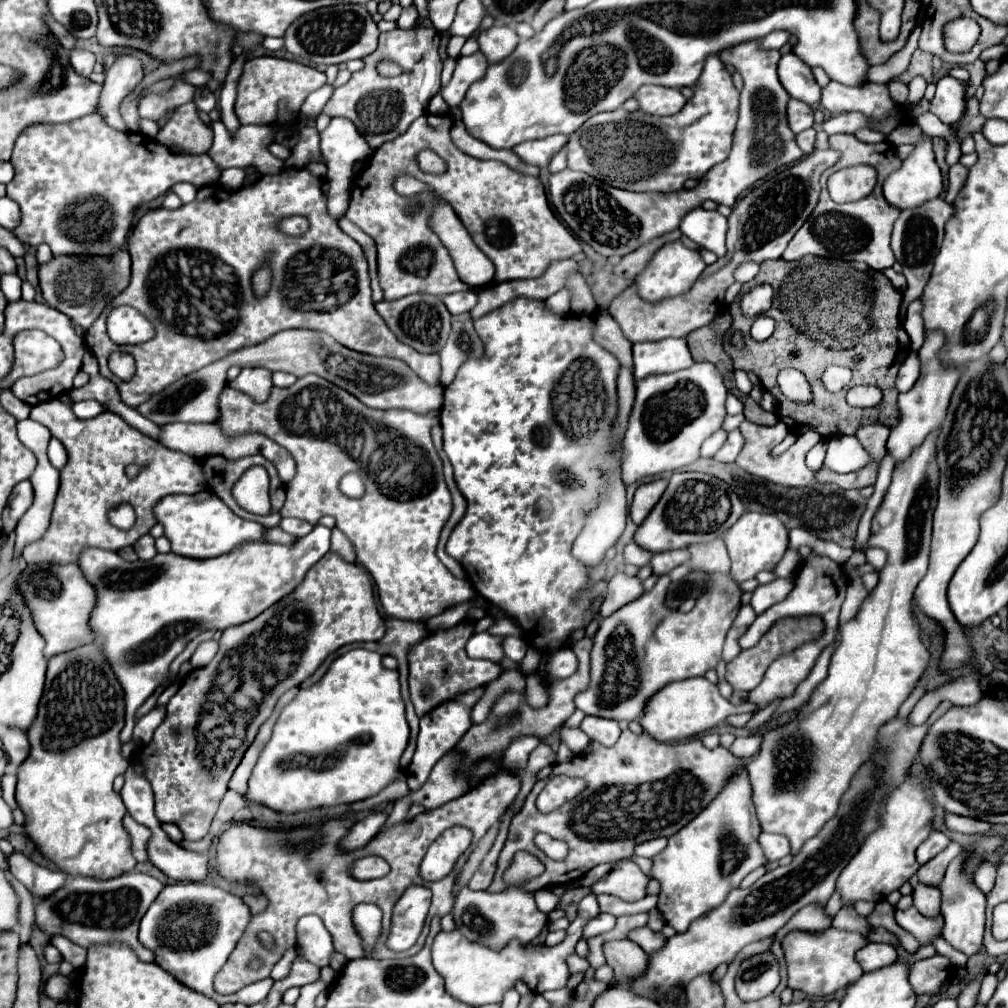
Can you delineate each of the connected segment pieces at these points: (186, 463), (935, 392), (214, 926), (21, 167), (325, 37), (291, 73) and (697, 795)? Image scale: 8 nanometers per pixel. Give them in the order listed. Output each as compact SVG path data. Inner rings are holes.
M53 398L53 400L39 402L39 404L33 406L29 417L33 420L39 420L41 424L46 426L51 432L51 436L57 438L69 454L69 460L67 460L65 468L61 470L61 484L59 484L59 492L57 492L57 498L55 498L51 524L39 540L35 540L35 542L31 542L29 546L23 548L23 558L29 566L39 566L39 564L47 564L47 562L51 562L51 564L55 564L55 562L57 564L77 562L79 552L85 546L95 546L95 548L103 548L103 550L111 550L111 552L117 552L119 548L131 546L143 534L147 534L153 524L157 524L155 516L153 516L153 504L161 496L167 496L167 494L197 494L205 490L205 476L201 472L201 464L199 464L197 458L187 456L183 452L169 450L164 446L161 448L159 442L130 427L118 414L109 410L104 410L94 418L83 420L72 413L70 405L58 398ZM127 464L142 466L143 472L137 478L127 478L125 476L125 466ZM121 502L129 502L135 508L135 514L137 514L135 526L127 532L117 530L107 520L107 510L111 506L121 504Z
M931 332L925 336L925 344L919 350L921 376L909 392L899 394L899 422L891 428L891 434L887 438L887 452L895 460L895 464L905 462L913 454L913 450L923 444L923 440L929 436L929 432L937 430L945 420L949 398L953 394L953 388L957 386L961 372L955 368L941 366L941 362L937 360L937 352L939 352L941 344L943 344L943 336L939 332Z
M201 882L169 884L159 892L159 896L153 900L149 910L141 918L139 942L155 954L155 964L159 964L187 988L207 998L213 998L217 1004L241 1002L251 1006L269 994L273 986L271 978L253 982L229 996L221 996L213 990L213 976L227 962L237 940L245 932L247 922L249 922L247 904L221 888Z
M89 114L63 124L27 126L15 142L11 156L15 178L7 184L7 196L21 208L21 224L13 234L29 246L47 242L53 254L113 254L125 248L133 212L153 198L167 194L175 182L191 182L193 186L211 186L221 178L221 168L207 156L189 156L169 152L151 136L139 132L119 132L111 128L99 114Z
M361 4L327 6L299 16L285 32L285 50L311 64L341 64L355 58L365 58L377 48L379 30L371 14Z
M253 58L247 60L243 66L243 72L237 82L237 100L235 100L235 114L241 124L267 124L273 126L277 124L275 120L279 118L279 104L285 102L289 112L299 112L301 104L305 98L321 88L327 82L327 76L311 66L299 64L299 62L289 62L281 58Z
M631 730L621 732L617 744L609 748L601 746L599 742L589 742L589 748L589 754L579 754L571 762L553 766L553 776L579 776L587 782L587 790L571 804L563 804L557 808L557 812L541 814L535 808L535 798L549 778L535 782L521 812L511 820L509 836L501 850L493 882L487 892L499 892L505 888L501 874L511 864L513 854L519 850L535 854L545 864L545 874L531 880L531 890L565 886L579 880L597 864L631 858L635 854L633 846L661 836L669 838L685 824L689 824L689 820L693 820L693 816L697 816L697 812L701 812L701 808L705 808L705 804L717 796L717 788L725 784L733 768L737 764L745 764L745 760L733 756L721 746L715 750L705 748L699 738L663 744L653 740L647 732L637 736ZM539 832L545 832L555 840L563 840L569 846L567 858L553 860L545 856L545 852L537 850L535 836Z

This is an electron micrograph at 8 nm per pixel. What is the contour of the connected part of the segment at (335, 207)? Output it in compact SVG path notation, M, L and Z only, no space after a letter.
M331 118L329 126L321 132L321 154L325 158L325 166L327 166L327 182L329 182L329 202L327 202L327 210L329 216L333 220L339 220L345 216L347 206L349 206L349 198L347 198L347 184L351 180L351 170L353 164L357 160L365 160L373 154L373 150L365 144L363 136L357 132L357 128L353 126L351 120L347 118Z

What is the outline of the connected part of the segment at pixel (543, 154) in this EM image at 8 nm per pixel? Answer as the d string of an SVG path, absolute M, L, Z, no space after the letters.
M709 56L705 62L705 74L699 76L697 84L693 86L693 96L687 100L685 108L677 112L675 116L651 116L641 110L627 112L623 108L617 108L613 112L601 112L597 116L591 116L579 130L575 130L569 136L553 134L543 140L531 140L525 144L515 146L515 152L521 156L521 160L531 162L539 168L545 168L549 160L567 144L567 166L571 170L585 172L609 186L633 190L633 192L673 192L681 190L685 180L697 178L701 180L707 170L711 170L715 164L727 160L733 144L733 132L737 124L737 106L739 106L739 90L733 86L731 74L725 70L725 64L719 60L719 56Z

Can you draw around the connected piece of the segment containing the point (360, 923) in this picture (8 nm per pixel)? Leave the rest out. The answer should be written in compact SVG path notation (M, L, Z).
M359 904L353 910L353 922L363 938L365 950L371 950L381 930L381 910L375 904Z

